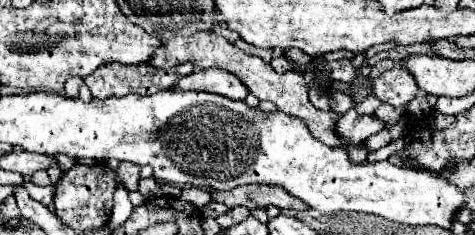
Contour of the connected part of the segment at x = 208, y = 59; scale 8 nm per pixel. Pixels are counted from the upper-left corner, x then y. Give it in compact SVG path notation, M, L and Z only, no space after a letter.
M197 32L193 36L173 36L155 52L155 58L151 58L149 64L155 66L155 68L169 70L171 66L179 66L179 64L185 64L185 62L191 62L195 68L221 68L221 70L227 70L227 72L235 74L247 86L247 90L251 90L259 100L271 100L279 110L305 120L311 134L317 140L321 140L323 144L327 144L327 146L341 146L343 144L339 140L339 136L335 134L335 118L337 118L337 114L331 112L331 110L329 112L317 110L309 102L309 98L307 98L309 86L307 86L301 72L287 72L287 74L279 76L261 58L241 52L237 46L229 44L225 38L221 38L221 36L213 34L213 32Z

